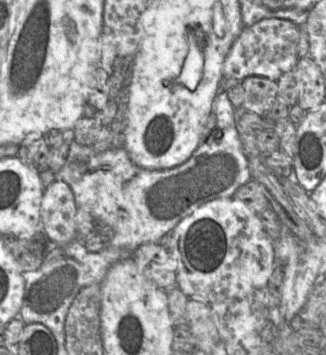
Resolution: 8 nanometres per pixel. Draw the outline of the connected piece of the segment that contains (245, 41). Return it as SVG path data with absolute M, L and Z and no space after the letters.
M266 18L245 26L224 61L221 89L226 89L227 79L242 81L249 76L261 76L278 81L284 73L294 70L299 59L299 34L297 24L281 18Z

